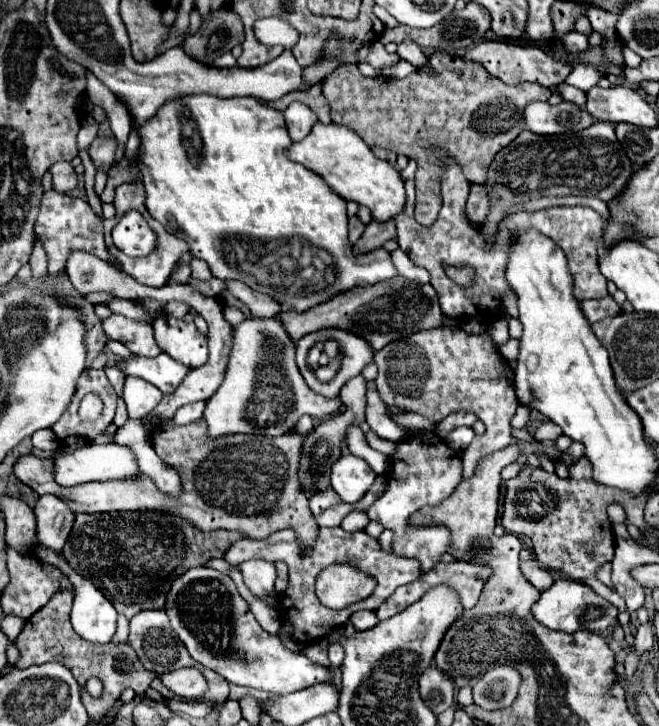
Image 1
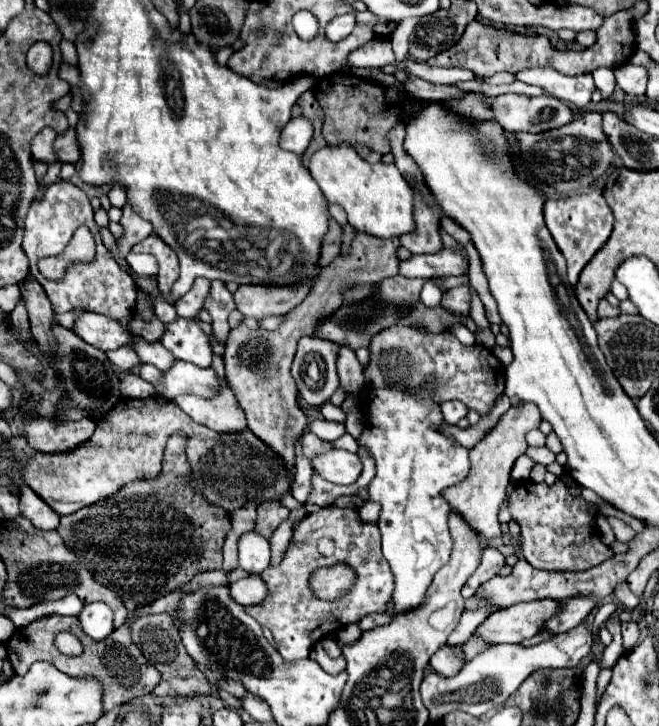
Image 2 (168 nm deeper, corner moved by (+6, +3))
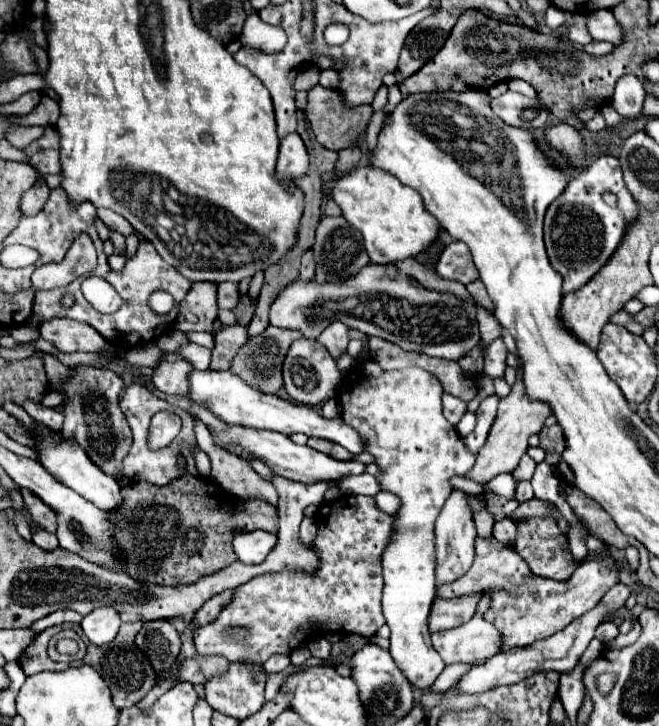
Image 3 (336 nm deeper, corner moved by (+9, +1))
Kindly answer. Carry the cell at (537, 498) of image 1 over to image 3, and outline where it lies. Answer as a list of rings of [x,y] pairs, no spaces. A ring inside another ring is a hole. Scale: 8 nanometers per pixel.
[[[546,513],[544,517],[528,517],[526,521],[518,523],[518,535],[516,535],[516,553],[526,559],[528,567],[532,569],[534,575],[556,579],[556,581],[566,581],[570,575],[580,567],[578,561],[574,561],[572,553],[566,549],[568,547],[568,537],[560,531],[556,517]]]

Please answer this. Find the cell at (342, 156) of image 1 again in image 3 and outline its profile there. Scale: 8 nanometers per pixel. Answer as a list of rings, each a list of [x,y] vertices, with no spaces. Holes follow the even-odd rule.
[[[366,165],[334,177],[332,199],[340,205],[342,217],[362,233],[364,247],[372,263],[386,265],[406,257],[416,257],[438,239],[440,225],[436,217],[426,213],[422,197],[384,169]]]

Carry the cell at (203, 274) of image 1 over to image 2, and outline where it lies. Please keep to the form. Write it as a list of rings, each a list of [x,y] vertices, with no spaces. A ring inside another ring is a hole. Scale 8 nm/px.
[[[203,277],[197,278],[191,289],[175,303],[175,309],[179,313],[179,317],[185,319],[197,319],[199,311],[203,309],[205,297],[209,295],[211,282]]]

